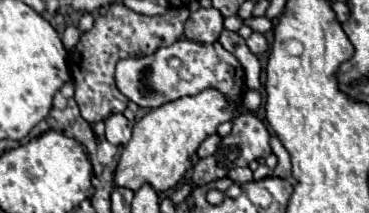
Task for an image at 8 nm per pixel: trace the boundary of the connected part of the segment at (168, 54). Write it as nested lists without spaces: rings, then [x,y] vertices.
[[[179,39],[169,47],[157,49],[153,55],[139,59],[123,59],[117,63],[115,81],[119,91],[135,101],[139,107],[161,107],[179,97],[197,95],[205,87],[219,89],[229,101],[241,101],[245,93],[245,71],[239,61],[223,49],[221,43],[197,43],[189,39]]]

